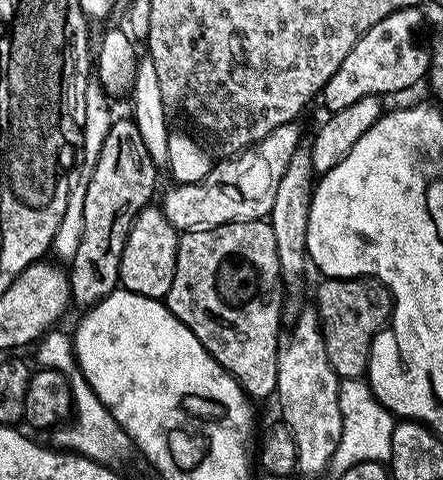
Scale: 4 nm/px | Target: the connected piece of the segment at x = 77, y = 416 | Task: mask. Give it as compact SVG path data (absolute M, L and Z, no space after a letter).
M54 329L45 332L35 344L37 359L41 362L38 364L42 368L58 371L64 379L67 379L73 398L71 421L58 426L50 434L54 435L47 439L48 446L55 451L83 455L86 459L94 459L96 463L116 464L115 461L120 455L125 455L131 451L129 435L117 424L115 417L111 417L111 413L103 405L103 401L99 401L95 389L91 389L91 385L87 385L87 377L83 377L81 366L77 364L72 334L68 330L66 332L61 330Z

